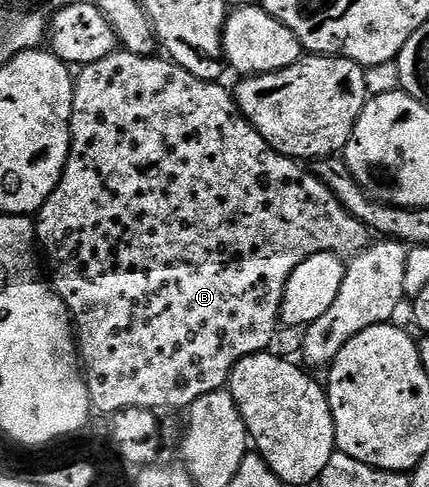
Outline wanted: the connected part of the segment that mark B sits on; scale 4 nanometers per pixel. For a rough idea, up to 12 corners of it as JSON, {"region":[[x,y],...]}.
{"region":[[83,65],[36,214],[90,403],[186,411],[372,244],[235,94]]}

